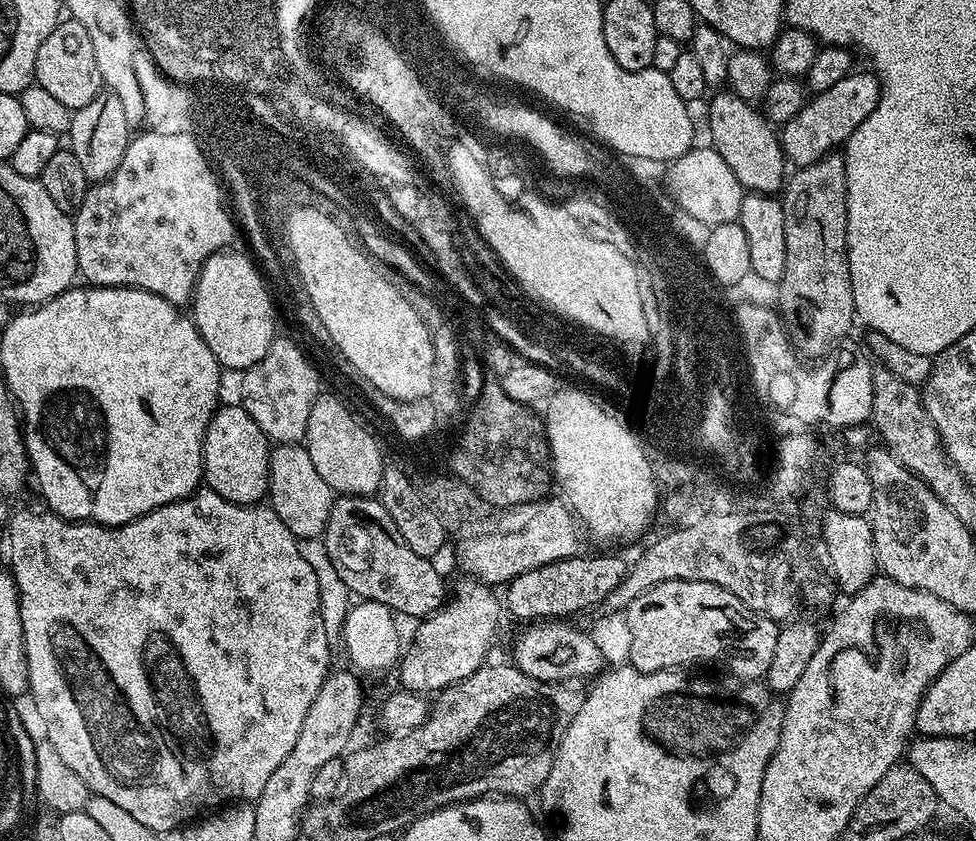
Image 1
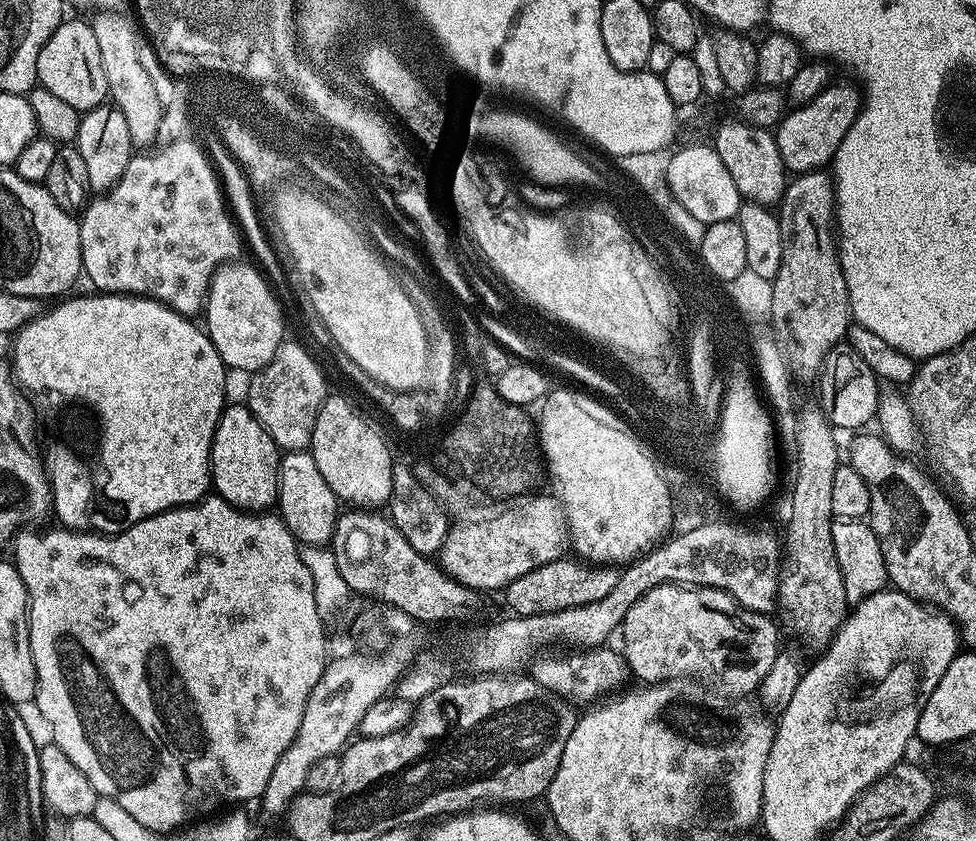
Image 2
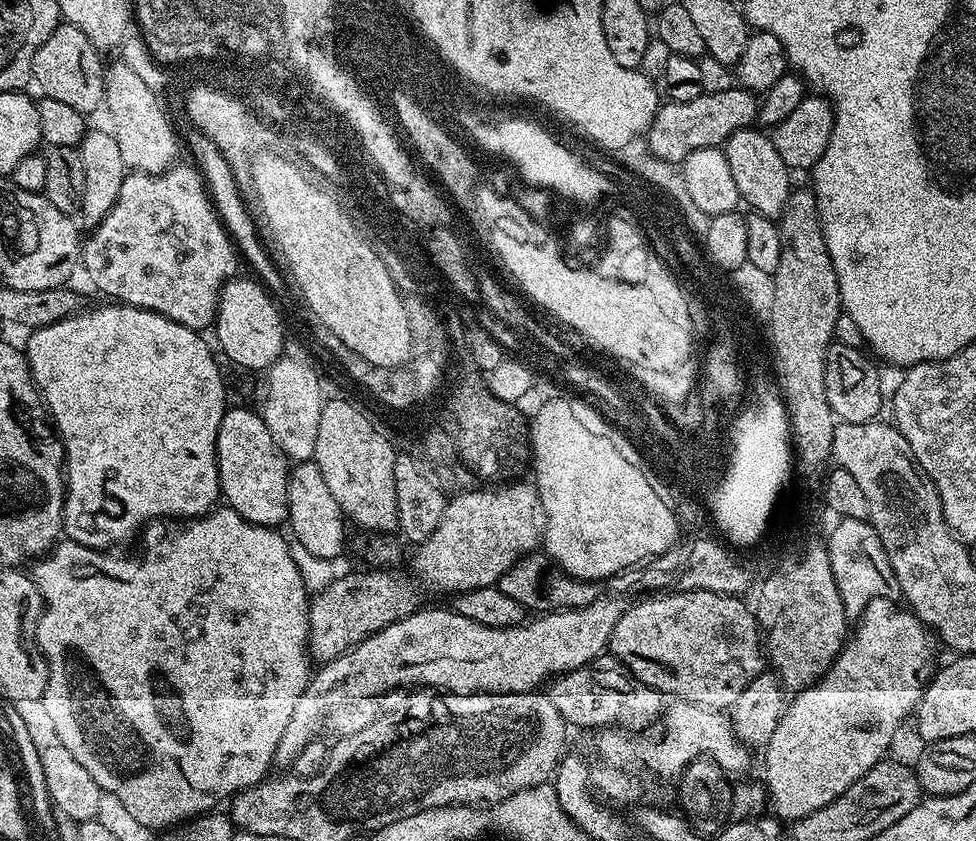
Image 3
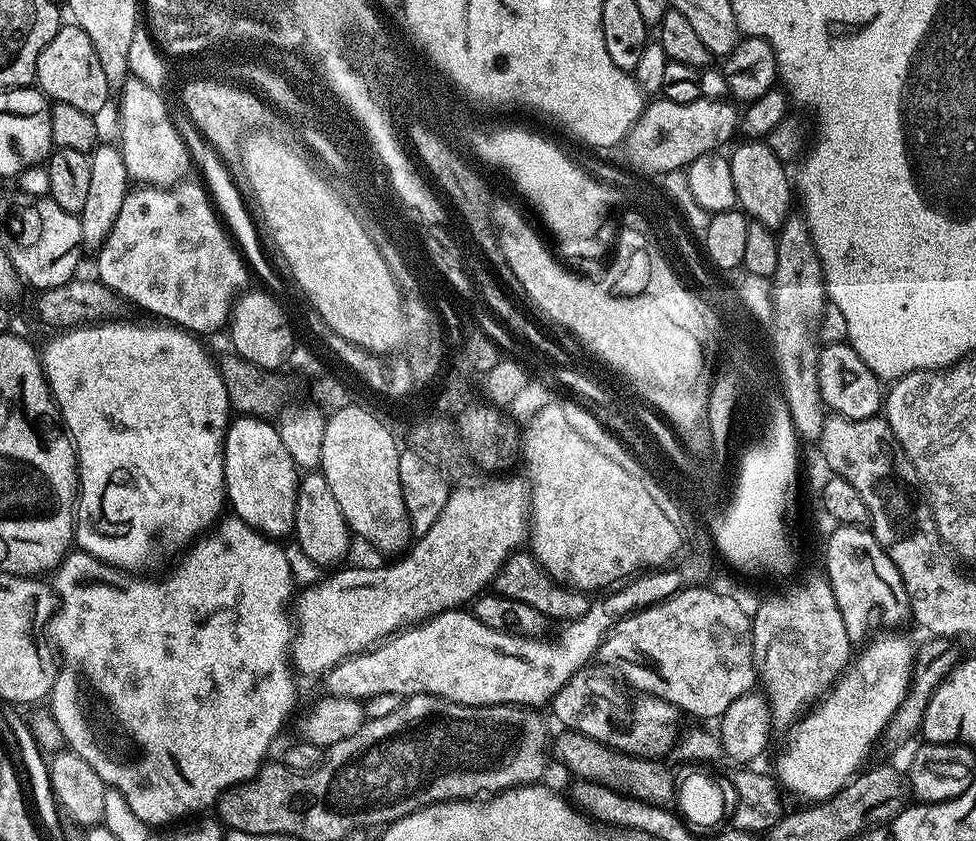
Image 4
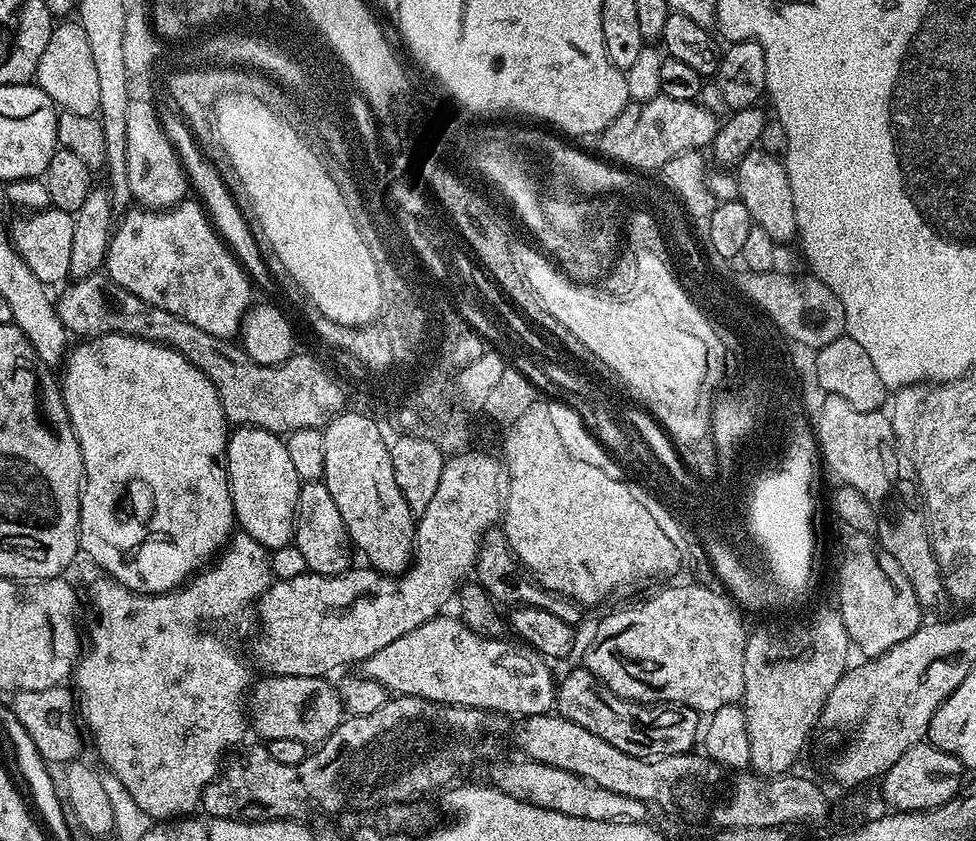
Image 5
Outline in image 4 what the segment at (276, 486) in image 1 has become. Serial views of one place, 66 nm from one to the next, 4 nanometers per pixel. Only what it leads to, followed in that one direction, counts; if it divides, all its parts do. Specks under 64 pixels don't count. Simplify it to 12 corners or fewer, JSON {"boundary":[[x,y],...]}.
{"boundary":[[305,471],[292,532],[320,570],[354,543],[323,472]]}

